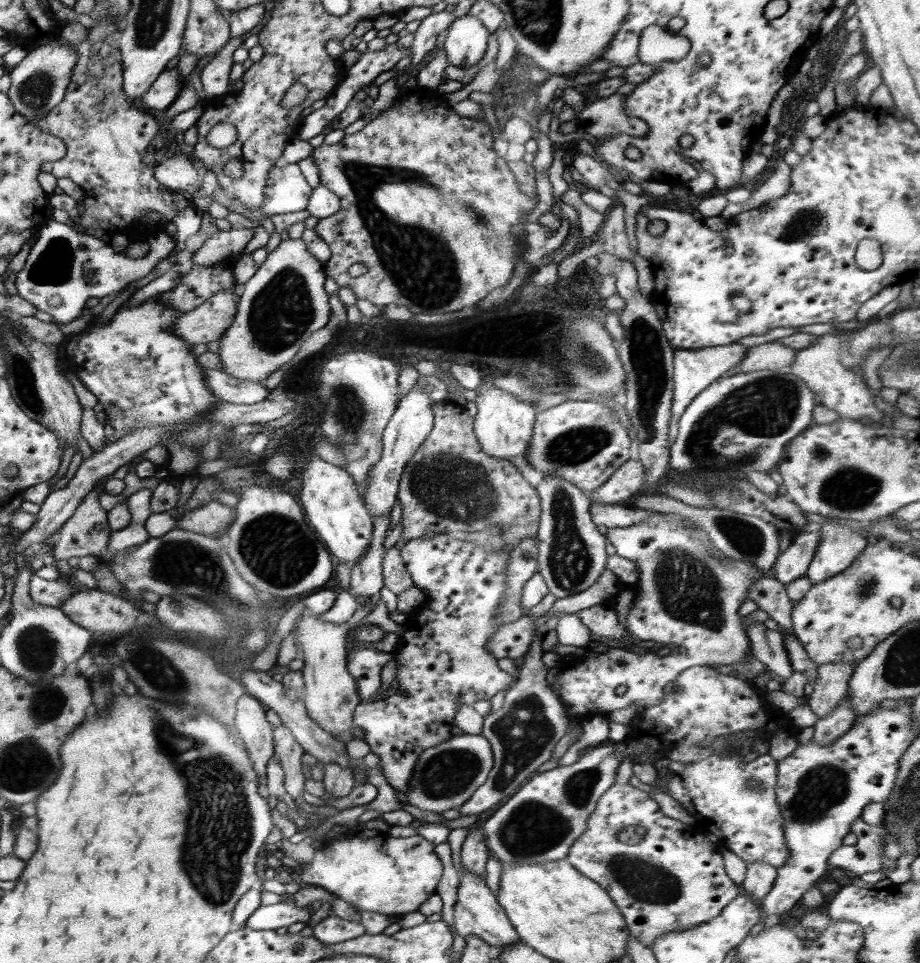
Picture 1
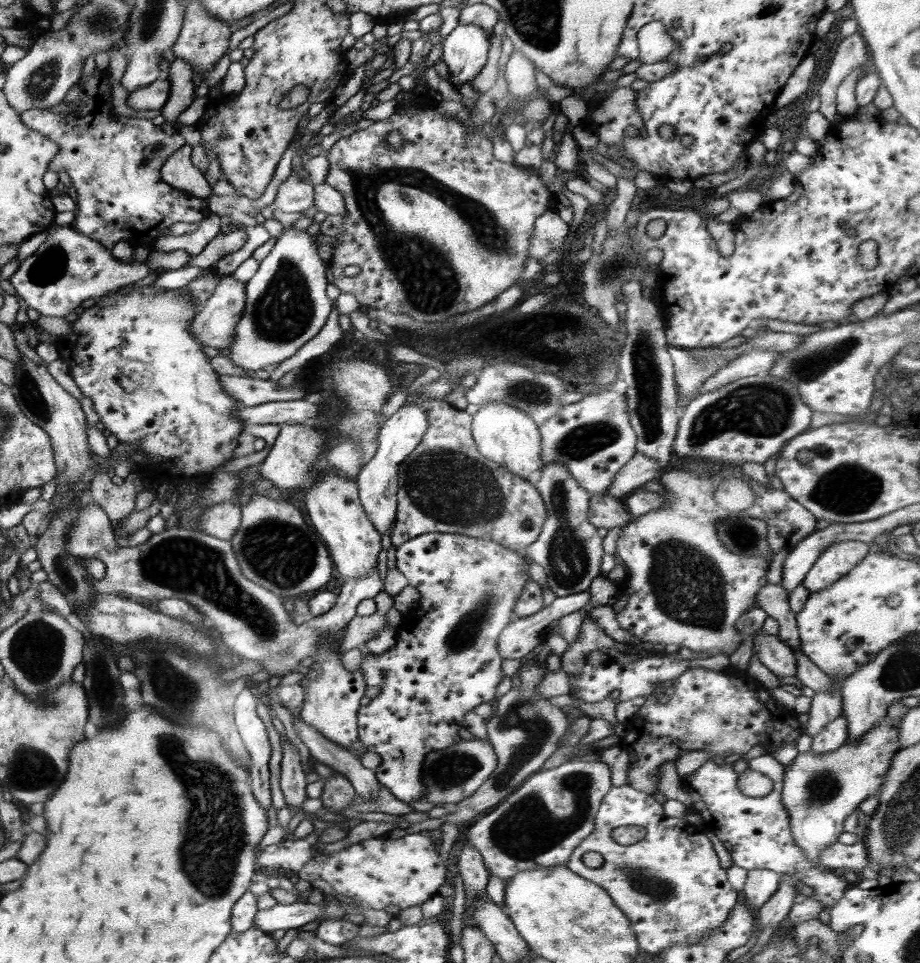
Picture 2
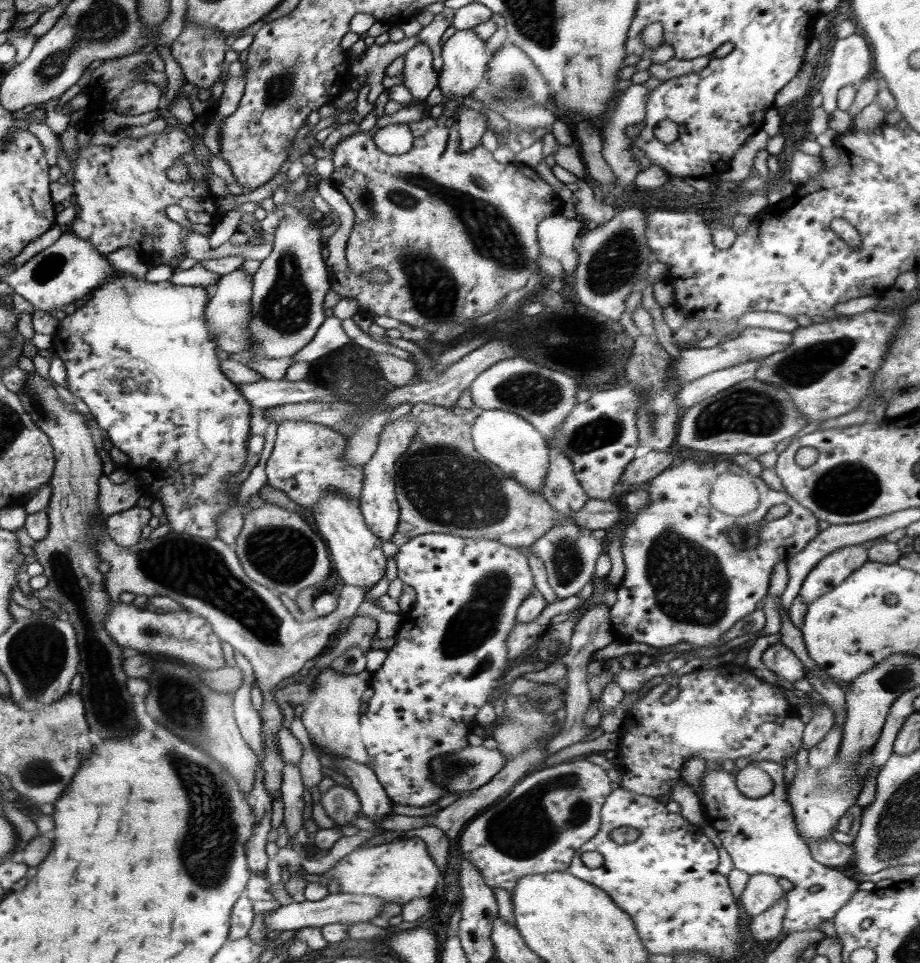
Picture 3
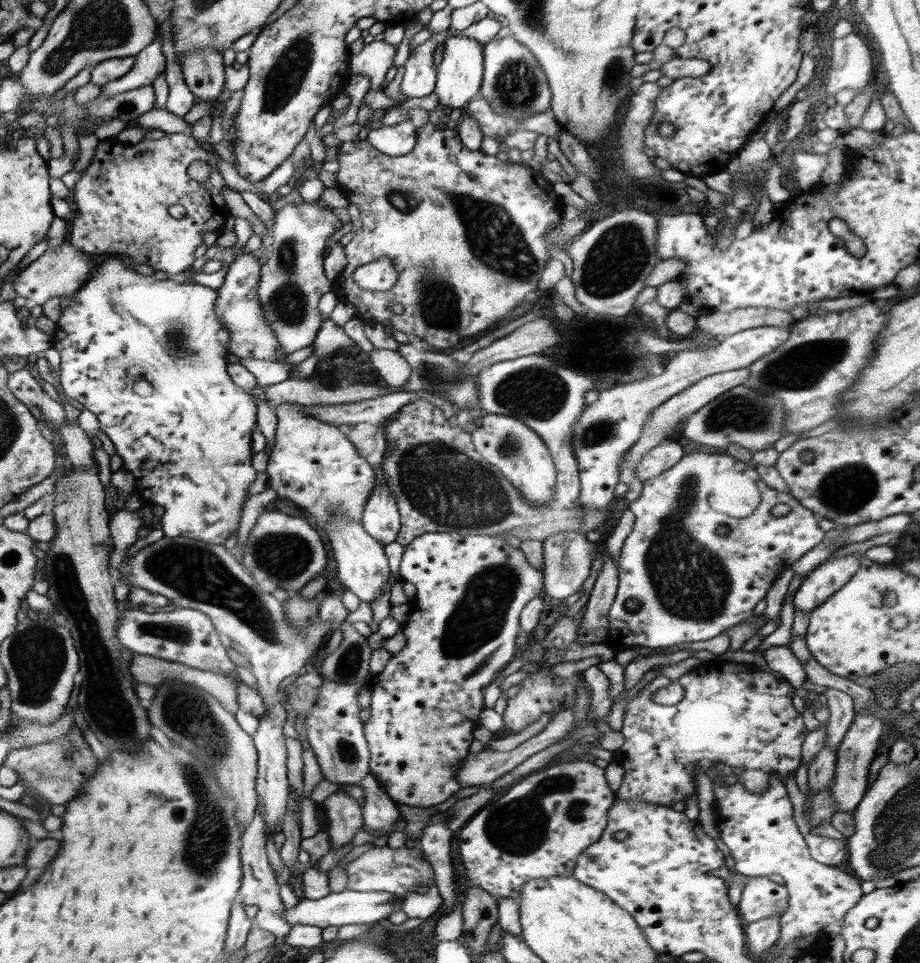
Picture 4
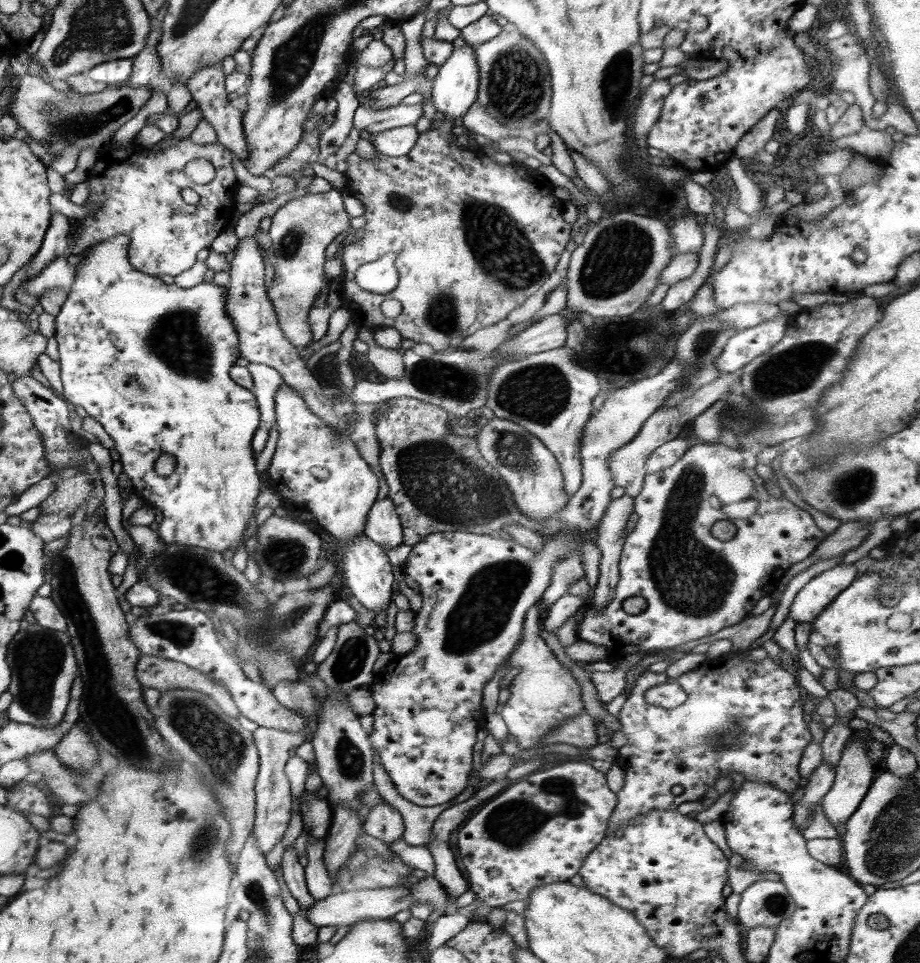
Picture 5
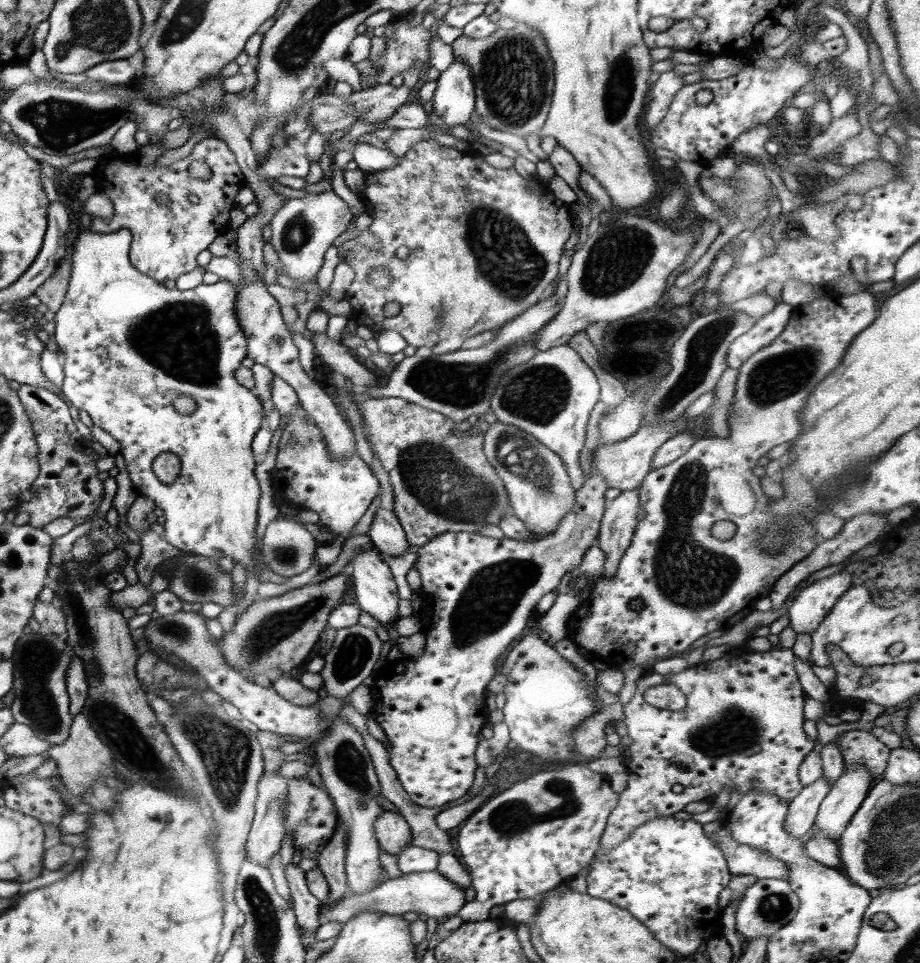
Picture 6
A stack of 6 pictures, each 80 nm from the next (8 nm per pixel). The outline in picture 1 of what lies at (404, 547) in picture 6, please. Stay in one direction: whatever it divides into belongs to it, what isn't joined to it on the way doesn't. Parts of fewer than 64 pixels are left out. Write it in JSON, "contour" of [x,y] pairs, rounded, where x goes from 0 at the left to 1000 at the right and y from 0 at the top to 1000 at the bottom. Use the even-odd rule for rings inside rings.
{"contour":[[[468,400],[460,402],[450,402],[435,416],[433,416],[428,430],[418,442],[415,456],[415,475],[401,488],[400,503],[398,504],[395,521],[398,525],[407,525],[408,534],[423,536],[428,521],[430,521],[432,511],[434,510],[434,498],[441,484],[441,480],[454,469],[454,465],[467,451],[473,438],[466,409]]]}

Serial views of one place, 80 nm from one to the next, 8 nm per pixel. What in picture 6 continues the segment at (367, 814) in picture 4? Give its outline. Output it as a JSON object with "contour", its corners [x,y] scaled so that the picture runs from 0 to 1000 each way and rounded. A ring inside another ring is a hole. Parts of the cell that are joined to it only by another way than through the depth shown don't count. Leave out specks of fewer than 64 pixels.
{"contour":[[[416,840],[408,854],[408,869],[417,885],[433,888],[447,876],[448,863],[435,844]]]}

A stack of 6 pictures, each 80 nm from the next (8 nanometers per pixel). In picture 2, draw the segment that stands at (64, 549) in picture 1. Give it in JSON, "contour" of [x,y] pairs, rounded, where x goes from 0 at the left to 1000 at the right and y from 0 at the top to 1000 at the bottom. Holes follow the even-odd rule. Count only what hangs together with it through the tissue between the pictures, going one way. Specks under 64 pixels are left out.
{"contour":[[[97,514],[90,526],[82,534],[73,559],[72,569],[75,576],[87,579],[107,579],[115,587],[115,596],[112,601],[107,602],[99,597],[95,603],[103,615],[113,617],[141,618],[145,622],[162,621],[180,622],[197,621],[214,631],[223,640],[224,652],[234,652],[241,661],[243,670],[254,676],[257,682],[265,685],[283,688],[289,699],[296,703],[308,703],[318,700],[326,688],[335,683],[341,682],[343,670],[349,663],[358,656],[373,656],[380,644],[387,640],[387,631],[396,621],[407,621],[416,613],[418,603],[411,596],[411,591],[405,590],[401,596],[393,600],[375,602],[366,624],[363,629],[348,640],[336,640],[328,648],[322,649],[314,641],[314,637],[304,625],[304,620],[290,611],[270,602],[261,592],[259,583],[254,577],[251,565],[248,561],[239,561],[222,552],[202,550],[196,546],[187,549],[178,549],[172,555],[166,555],[157,565],[142,568],[132,568],[127,564],[127,557],[123,544],[110,525],[100,520]]]}

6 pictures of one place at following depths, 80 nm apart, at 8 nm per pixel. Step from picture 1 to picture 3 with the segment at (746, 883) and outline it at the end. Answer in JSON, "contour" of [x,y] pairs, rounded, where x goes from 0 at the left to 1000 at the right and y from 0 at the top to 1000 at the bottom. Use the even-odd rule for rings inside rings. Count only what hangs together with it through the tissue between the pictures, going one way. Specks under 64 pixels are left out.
{"contour":[[[817,908],[802,933],[807,948],[815,954],[835,945],[853,929],[846,911],[838,908]]]}

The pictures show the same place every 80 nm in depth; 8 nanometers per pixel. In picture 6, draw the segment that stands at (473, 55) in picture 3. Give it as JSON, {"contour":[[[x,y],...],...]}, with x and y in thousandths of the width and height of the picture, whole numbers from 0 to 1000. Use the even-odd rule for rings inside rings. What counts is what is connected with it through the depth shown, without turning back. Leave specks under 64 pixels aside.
{"contour":[[[493,62],[474,82],[475,90],[466,111],[478,120],[484,131],[503,129],[508,131],[512,120],[516,118],[516,89],[508,64]]]}

